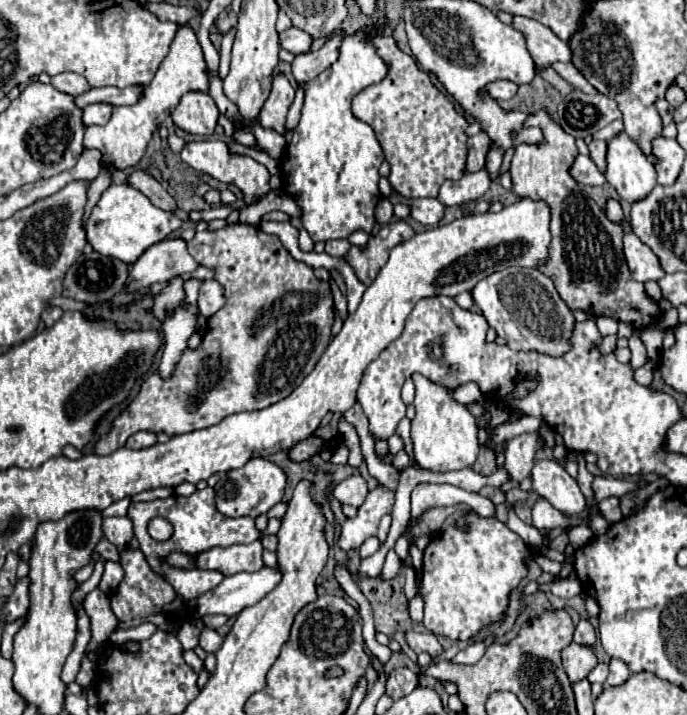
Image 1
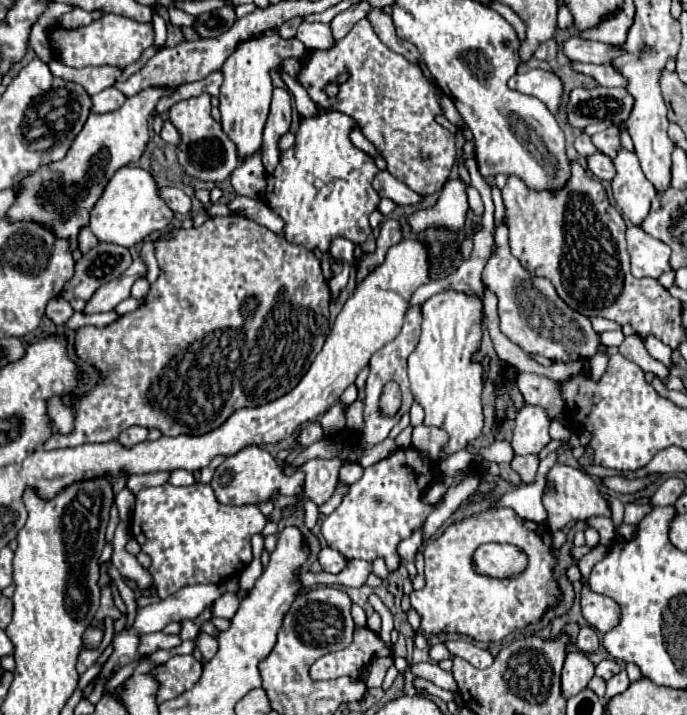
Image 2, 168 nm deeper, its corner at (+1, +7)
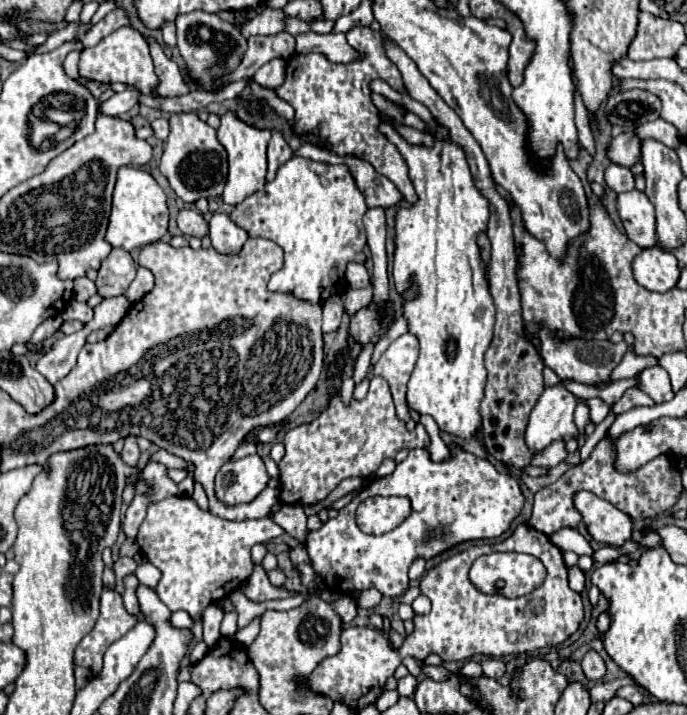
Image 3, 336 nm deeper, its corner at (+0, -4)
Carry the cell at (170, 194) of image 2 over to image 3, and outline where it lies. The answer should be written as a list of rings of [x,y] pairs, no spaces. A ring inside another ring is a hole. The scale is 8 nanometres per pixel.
[[[184,208],[178,214],[178,228],[182,230],[182,234],[186,236],[196,236],[196,238],[204,238],[208,234],[208,222],[202,218],[200,212]]]

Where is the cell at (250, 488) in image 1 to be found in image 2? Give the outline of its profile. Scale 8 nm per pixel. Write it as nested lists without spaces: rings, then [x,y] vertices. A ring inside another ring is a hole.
[[[251,445],[241,449],[239,453],[227,457],[215,471],[211,479],[211,487],[215,497],[223,505],[261,505],[271,499],[271,495],[299,495],[303,491],[303,473],[295,473],[295,477],[287,477],[281,465],[271,457],[269,451],[263,447]]]

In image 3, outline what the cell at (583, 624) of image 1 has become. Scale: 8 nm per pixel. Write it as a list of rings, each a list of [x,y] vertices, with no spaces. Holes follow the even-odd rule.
[[[590,650],[590,652],[584,656],[584,660],[582,660],[582,670],[584,670],[586,678],[588,678],[588,680],[594,680],[594,682],[600,680],[600,678],[604,678],[604,674],[606,674],[604,660],[602,660],[600,654],[594,652],[594,650]]]

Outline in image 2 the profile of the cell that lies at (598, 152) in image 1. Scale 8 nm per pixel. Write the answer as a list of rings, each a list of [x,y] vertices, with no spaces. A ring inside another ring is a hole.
[[[609,127],[601,133],[595,133],[593,137],[593,145],[597,147],[597,151],[601,151],[607,157],[615,157],[617,149],[619,149],[619,129],[617,127]]]

